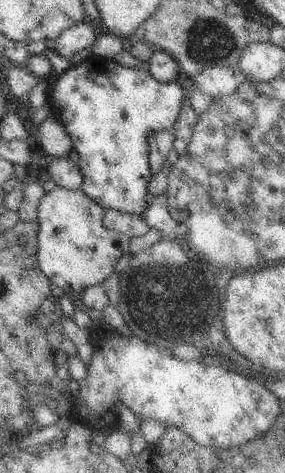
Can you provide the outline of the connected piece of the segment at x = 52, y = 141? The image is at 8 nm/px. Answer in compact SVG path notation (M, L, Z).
M50 114L48 118L39 125L37 133L42 144L42 149L44 149L44 152L46 152L48 156L53 156L54 160L70 157L73 144L68 131L64 129L63 123L56 119L56 115Z

